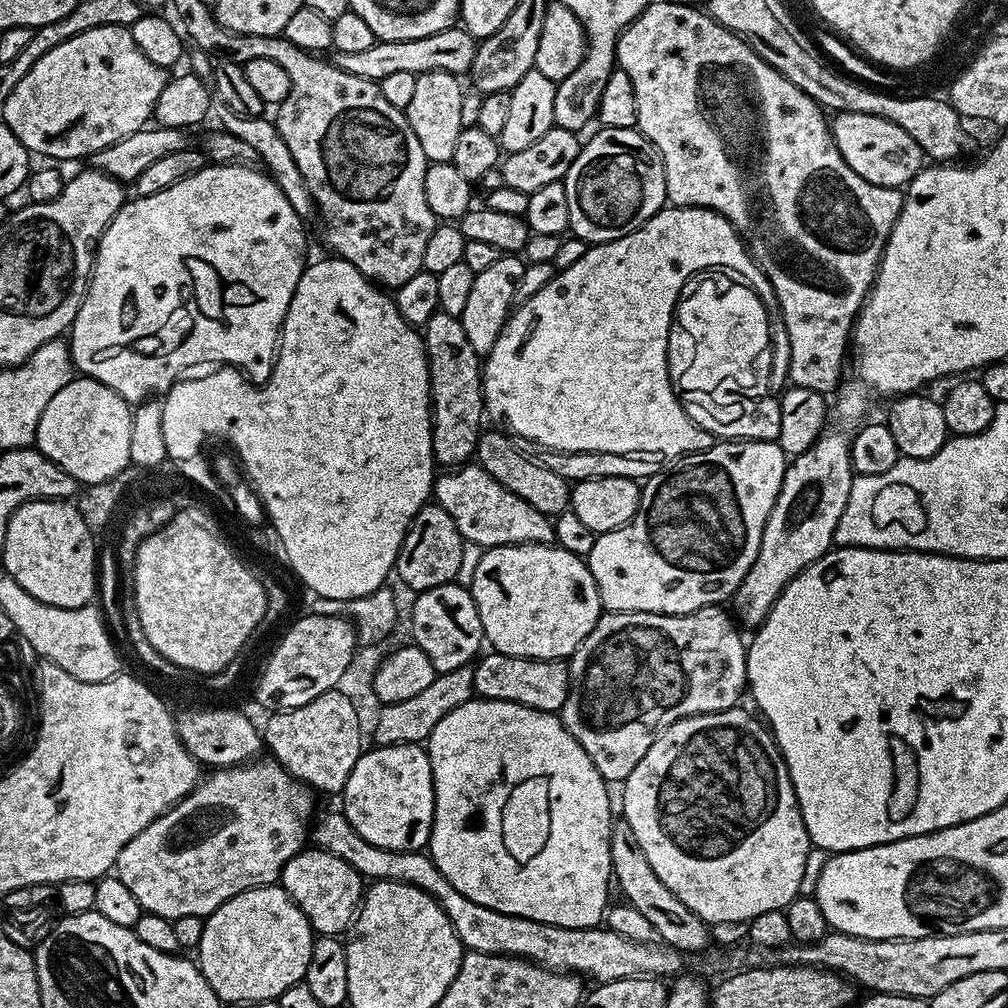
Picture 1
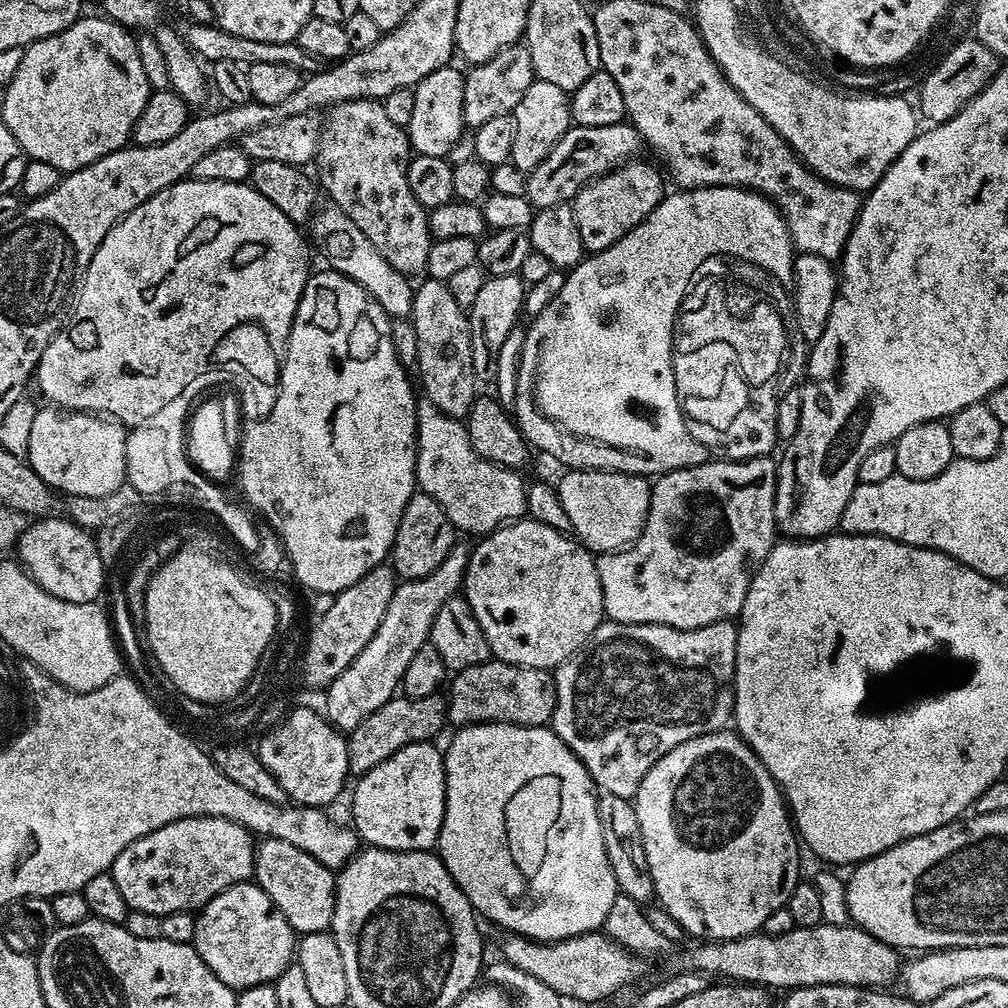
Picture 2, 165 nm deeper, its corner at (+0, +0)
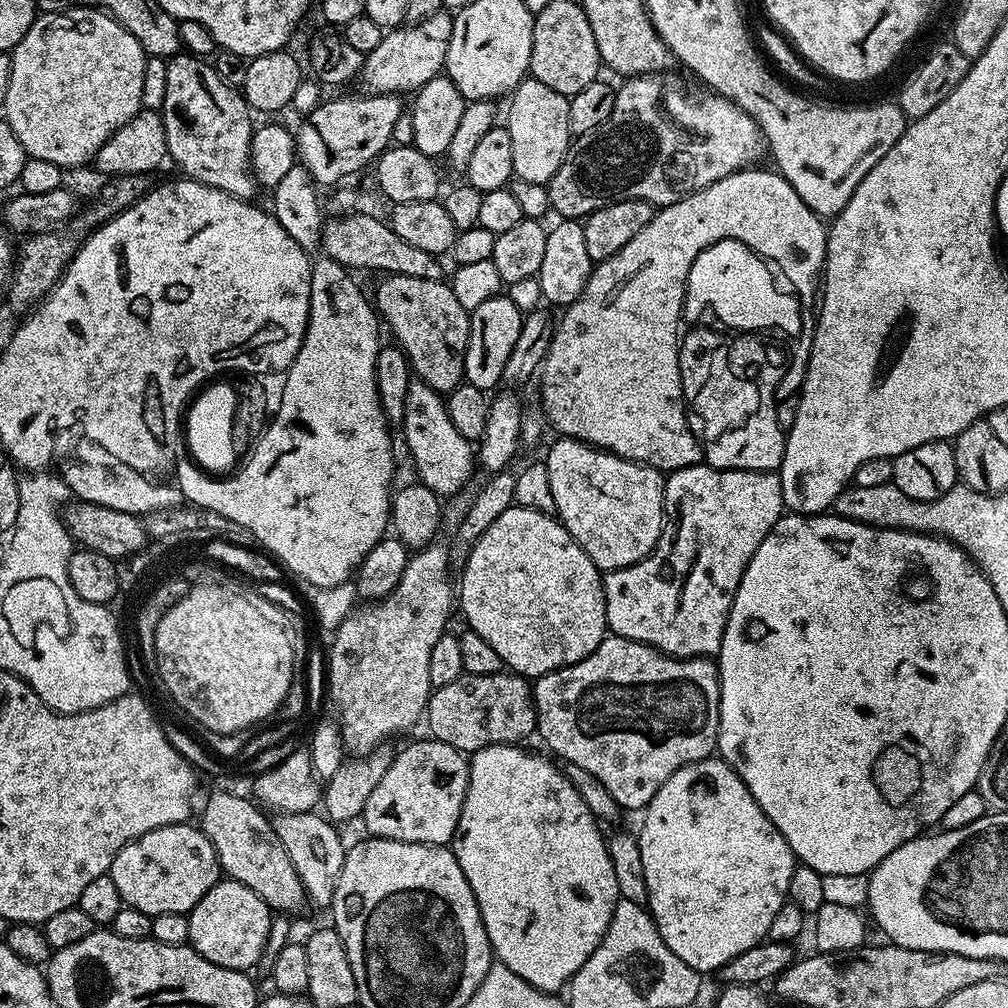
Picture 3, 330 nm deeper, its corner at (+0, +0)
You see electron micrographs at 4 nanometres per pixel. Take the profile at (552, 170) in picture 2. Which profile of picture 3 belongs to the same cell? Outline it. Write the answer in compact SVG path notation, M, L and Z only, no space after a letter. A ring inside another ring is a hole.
M673 74L634 76L616 88L614 110L602 122L598 135L578 136L568 145L568 153L558 166L558 174L546 185L552 203L551 211L565 220L586 218L602 206L627 200L644 200L657 209L670 206L732 172L755 165L760 155L765 155L766 141L760 127L733 100L724 96L707 94L695 96L684 89L684 84Z

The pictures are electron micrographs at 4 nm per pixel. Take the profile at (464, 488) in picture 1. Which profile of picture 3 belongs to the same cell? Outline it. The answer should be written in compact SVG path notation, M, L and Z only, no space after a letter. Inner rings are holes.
M413 378L407 391L406 414L400 421L406 446L414 460L419 481L442 498L459 495L476 471L476 454L471 444L454 427L447 401L424 380Z

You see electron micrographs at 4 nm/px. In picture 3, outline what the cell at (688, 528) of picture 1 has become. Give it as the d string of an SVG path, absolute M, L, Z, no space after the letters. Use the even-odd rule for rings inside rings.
M701 462L673 472L665 479L664 510L664 532L653 552L634 566L603 573L608 632L648 644L668 656L715 657L722 646L722 634L726 630L730 606L742 582L744 568L753 557L754 551L761 545L762 539L772 532L772 528L784 514L780 475L773 471L734 471L714 468ZM724 476L732 476L732 496L724 500L724 504L732 508L732 528L720 528L720 524L712 524L712 520L708 520L708 512L712 512L712 508L720 504L720 500L712 500L712 488L720 488L720 480L724 480ZM728 532L732 532L732 556L724 556L724 544L720 544L720 540L724 540ZM692 544L696 544L696 548L704 544L704 560L700 560L700 564L708 564L708 572L716 568L720 576L692 576Z

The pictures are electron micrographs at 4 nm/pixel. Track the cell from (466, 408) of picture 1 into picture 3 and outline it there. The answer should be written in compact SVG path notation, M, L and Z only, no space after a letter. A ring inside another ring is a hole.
M385 275L384 280L376 288L374 307L382 317L383 323L393 332L395 343L408 355L408 362L413 373L424 380L436 392L447 394L453 392L464 380L464 359L468 349L468 335L470 334L470 314L454 298L451 283L443 279L427 280L426 278L410 278L409 276Z

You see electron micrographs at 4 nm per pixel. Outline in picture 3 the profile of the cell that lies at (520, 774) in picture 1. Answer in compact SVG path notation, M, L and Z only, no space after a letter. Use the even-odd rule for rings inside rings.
M495 744L471 753L468 762L466 798L462 802L462 814L458 814L458 826L456 833L452 835L450 847L454 858L458 858L458 866L462 866L462 874L466 874L466 882L470 882L470 890L474 890L474 898L478 902L478 910L492 947L493 957L510 970L514 970L514 974L518 974L518 978L530 982L530 986L543 992L556 994L571 981L572 976L586 962L586 958L590 958L590 954L594 954L594 950L598 950L598 946L610 926L614 906L621 897L614 874L614 862L611 861L608 853L609 841L605 834L603 836L600 833L601 825L591 810L587 808L587 804L579 796L578 790L567 779L565 773L560 768L556 769L547 760L547 758L549 759L547 755L544 756L539 756L536 752L527 752L524 746L514 744Z

